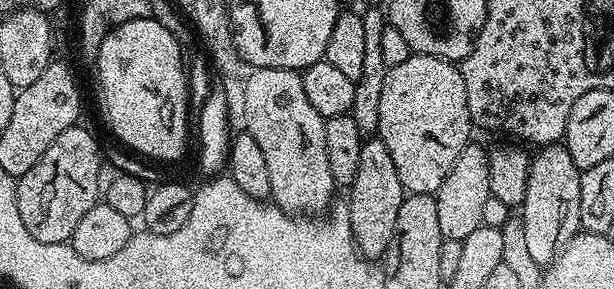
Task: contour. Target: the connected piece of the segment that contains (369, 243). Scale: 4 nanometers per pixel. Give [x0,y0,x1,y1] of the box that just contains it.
[348,137,404,261]

